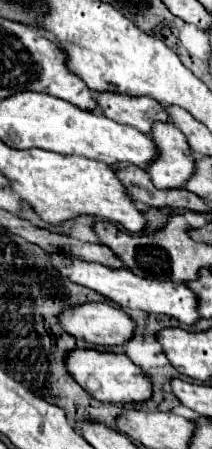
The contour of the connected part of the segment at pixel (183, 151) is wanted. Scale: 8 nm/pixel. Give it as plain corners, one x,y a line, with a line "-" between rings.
154,122
150,138
158,150
152,166
146,168
156,188
184,188
194,170
194,154
184,134
172,122

